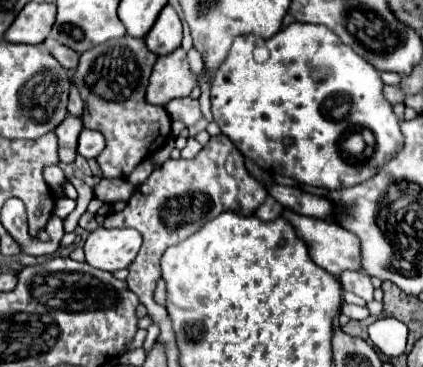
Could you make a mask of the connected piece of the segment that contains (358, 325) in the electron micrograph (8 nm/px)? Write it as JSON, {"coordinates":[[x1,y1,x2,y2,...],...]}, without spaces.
{"coordinates":[[368,316,366,320,360,320,360,322,354,322,354,320,350,320,346,326,342,326,342,330,346,332,346,334,350,334,350,336,360,336,360,338,368,338,368,334,366,334,366,328,374,322,374,318,376,316]]}

